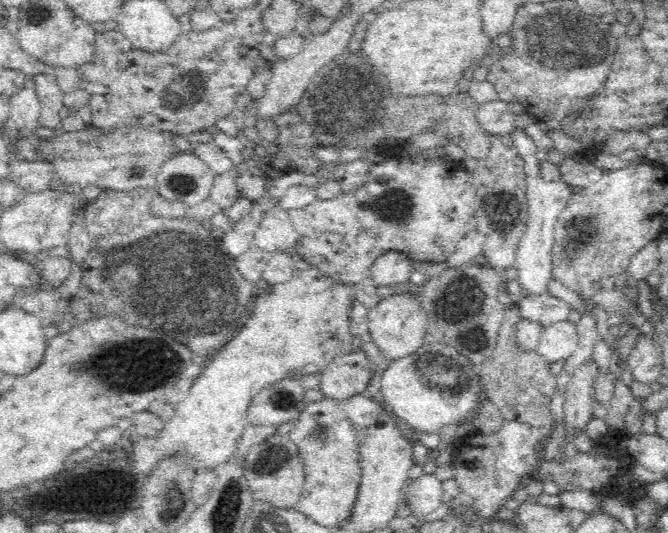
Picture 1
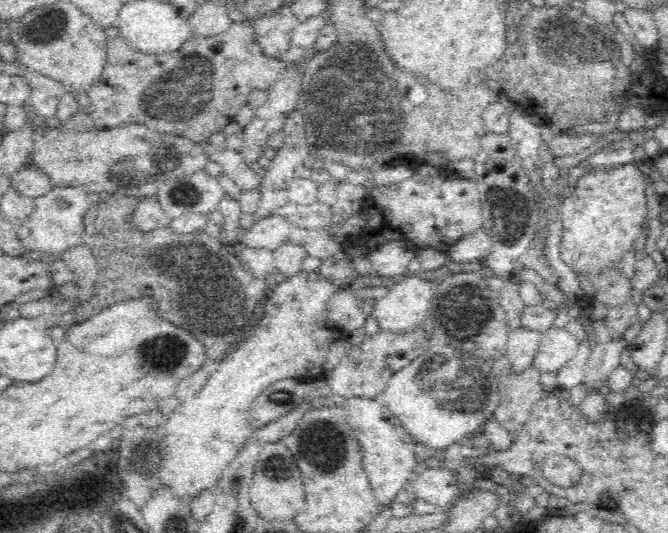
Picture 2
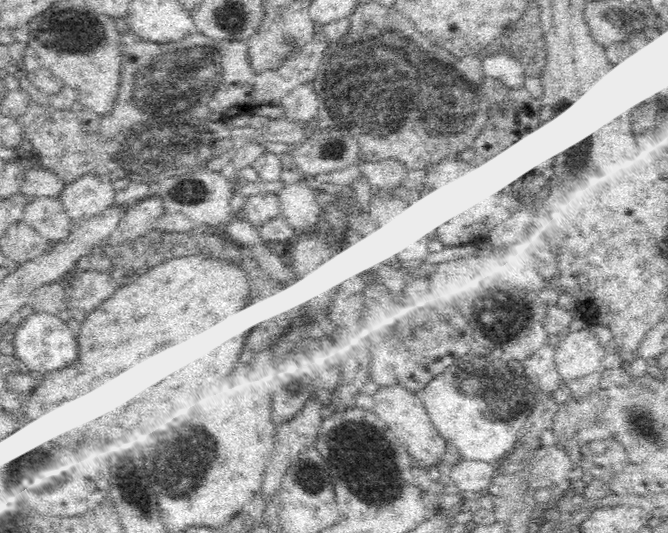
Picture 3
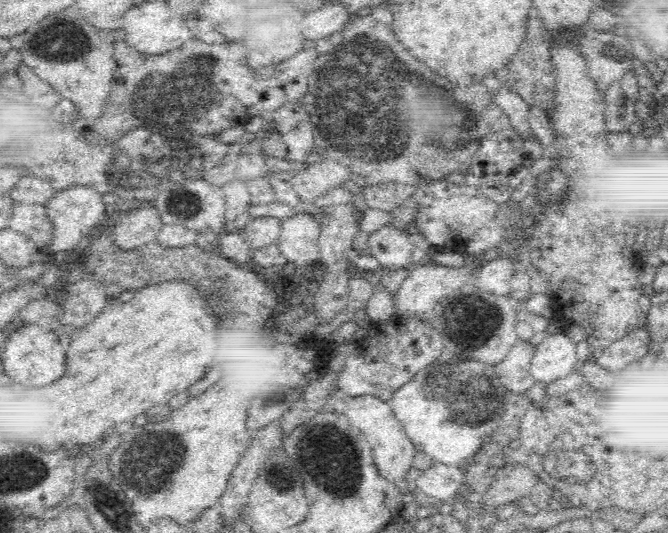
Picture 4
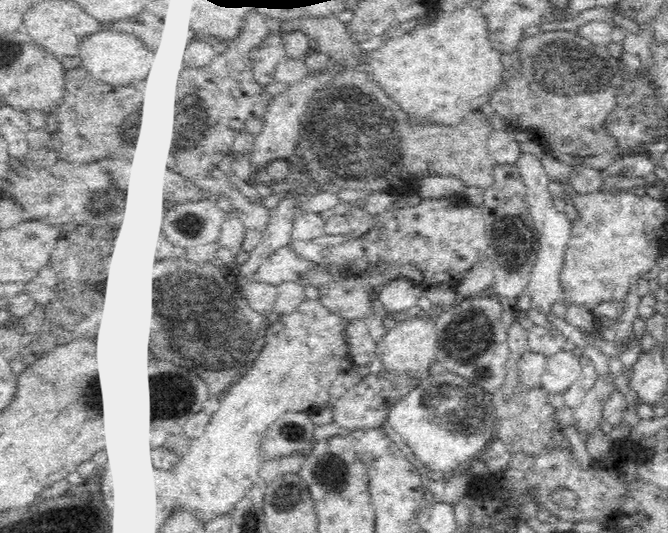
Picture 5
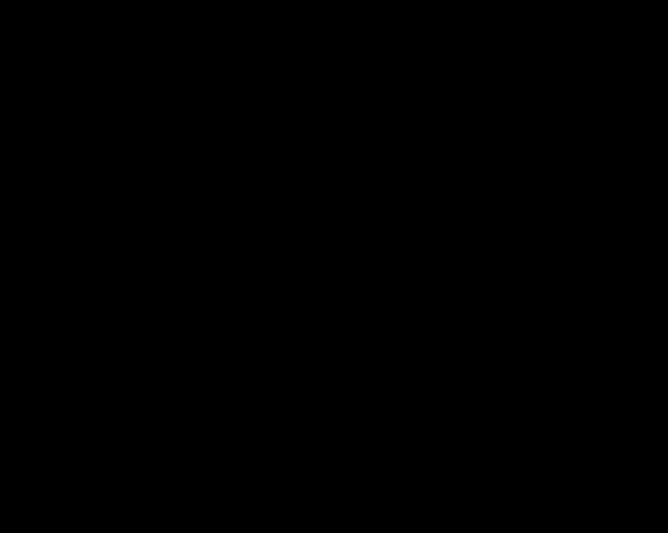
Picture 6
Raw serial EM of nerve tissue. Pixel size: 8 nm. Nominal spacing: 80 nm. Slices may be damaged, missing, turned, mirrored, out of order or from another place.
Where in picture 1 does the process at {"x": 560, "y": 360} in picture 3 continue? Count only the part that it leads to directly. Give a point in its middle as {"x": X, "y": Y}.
{"x": 558, "y": 342}

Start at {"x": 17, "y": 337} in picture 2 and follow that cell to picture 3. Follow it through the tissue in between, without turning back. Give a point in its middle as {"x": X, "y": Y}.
{"x": 43, "y": 342}

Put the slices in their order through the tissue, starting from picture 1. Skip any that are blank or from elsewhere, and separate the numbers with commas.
1, 5, 2, 4, 3

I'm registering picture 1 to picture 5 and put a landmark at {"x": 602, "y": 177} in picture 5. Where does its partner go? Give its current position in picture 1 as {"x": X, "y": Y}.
{"x": 597, "y": 150}

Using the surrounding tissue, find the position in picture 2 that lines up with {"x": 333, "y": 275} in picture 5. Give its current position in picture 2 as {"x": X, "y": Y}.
{"x": 325, "y": 242}

